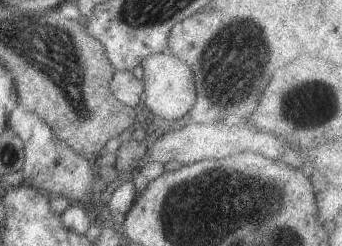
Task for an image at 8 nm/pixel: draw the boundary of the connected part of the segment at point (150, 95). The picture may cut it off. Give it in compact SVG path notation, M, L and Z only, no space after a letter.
M170 50L166 53L151 54L141 64L143 66L142 79L145 82L142 101L148 110L167 123L189 117L189 112L197 99L197 88L191 66L187 62L182 62L182 59Z

